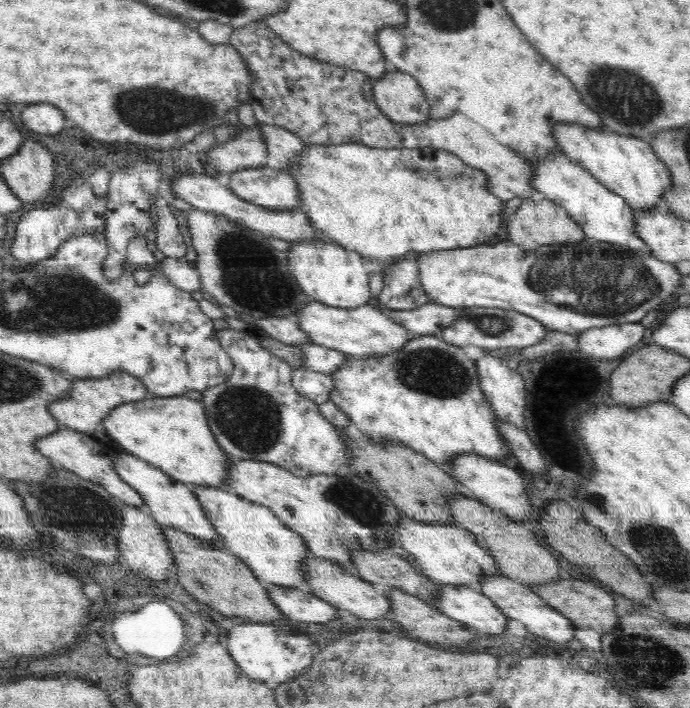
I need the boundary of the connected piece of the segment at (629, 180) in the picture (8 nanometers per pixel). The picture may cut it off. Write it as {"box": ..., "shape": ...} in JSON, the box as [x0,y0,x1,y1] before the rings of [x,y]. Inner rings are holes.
{"box":[552,123,672,209],"shape":[[[561,123],[552,126],[554,139],[561,152],[580,164],[587,172],[614,193],[624,197],[635,209],[652,209],[662,200],[662,194],[672,188],[672,174],[647,140],[624,136],[608,130],[592,130],[578,124]]]}

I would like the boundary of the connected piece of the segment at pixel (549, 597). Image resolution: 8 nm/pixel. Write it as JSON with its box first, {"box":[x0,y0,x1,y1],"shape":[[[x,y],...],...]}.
{"box":[529,575,619,632],"shape":[[[579,575],[574,580],[561,579],[546,584],[530,584],[529,587],[548,605],[568,617],[573,626],[596,628],[602,632],[612,632],[618,626],[619,615],[616,613],[615,598],[594,583],[585,582]]]}

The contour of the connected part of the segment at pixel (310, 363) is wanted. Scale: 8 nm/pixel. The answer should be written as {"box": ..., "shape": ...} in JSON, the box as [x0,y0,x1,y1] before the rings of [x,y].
{"box":[298,343,351,375],"shape":[[[314,343],[298,344],[303,352],[303,366],[319,373],[332,375],[338,368],[346,364],[346,360],[351,358],[350,355],[343,352]]]}

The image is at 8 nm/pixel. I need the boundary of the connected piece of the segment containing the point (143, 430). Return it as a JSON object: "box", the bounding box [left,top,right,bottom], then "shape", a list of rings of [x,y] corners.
{"box":[102,395,231,488],"shape":[[[185,395],[144,398],[121,405],[102,420],[102,428],[122,450],[162,469],[175,481],[218,488],[228,478],[231,462],[208,427],[204,406]]]}

